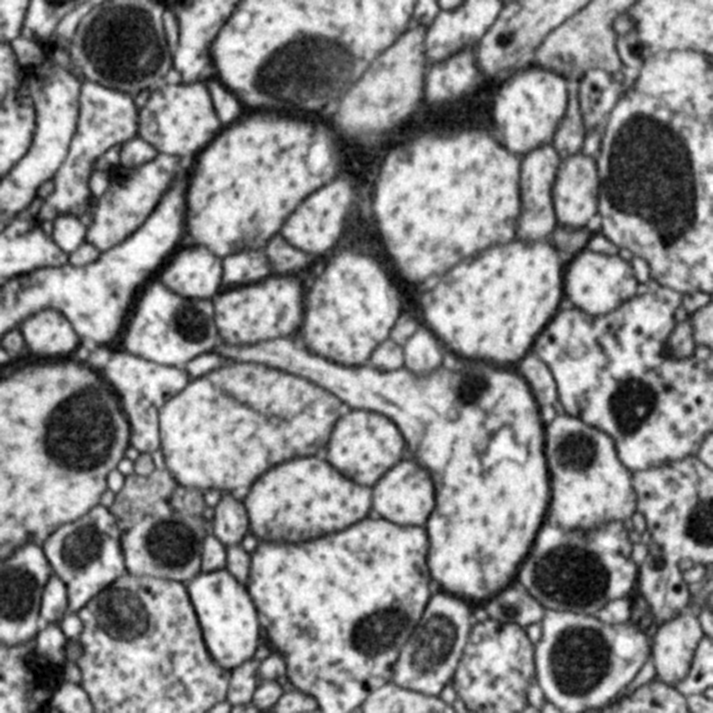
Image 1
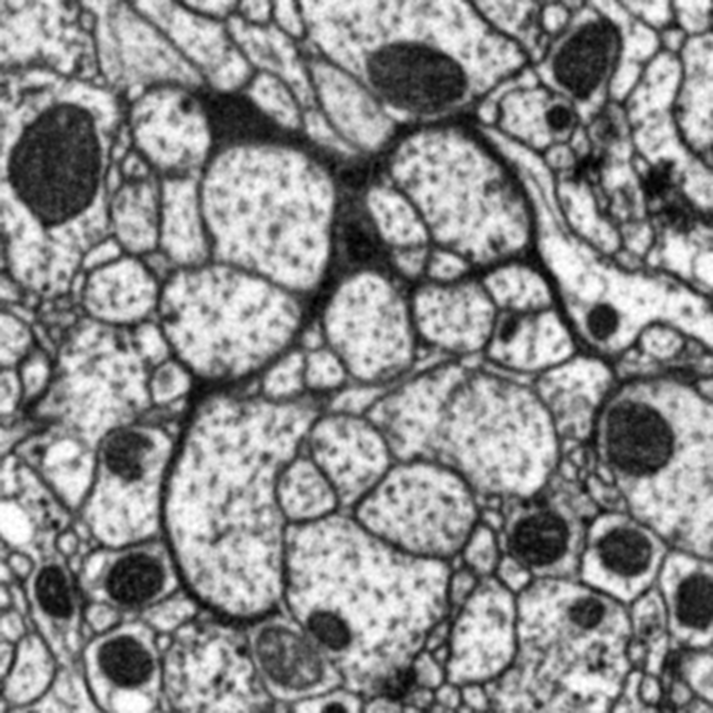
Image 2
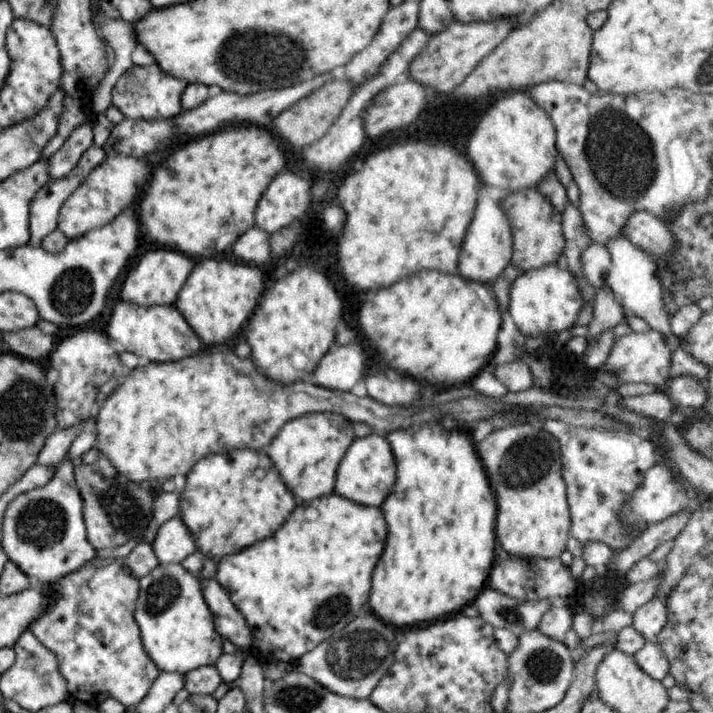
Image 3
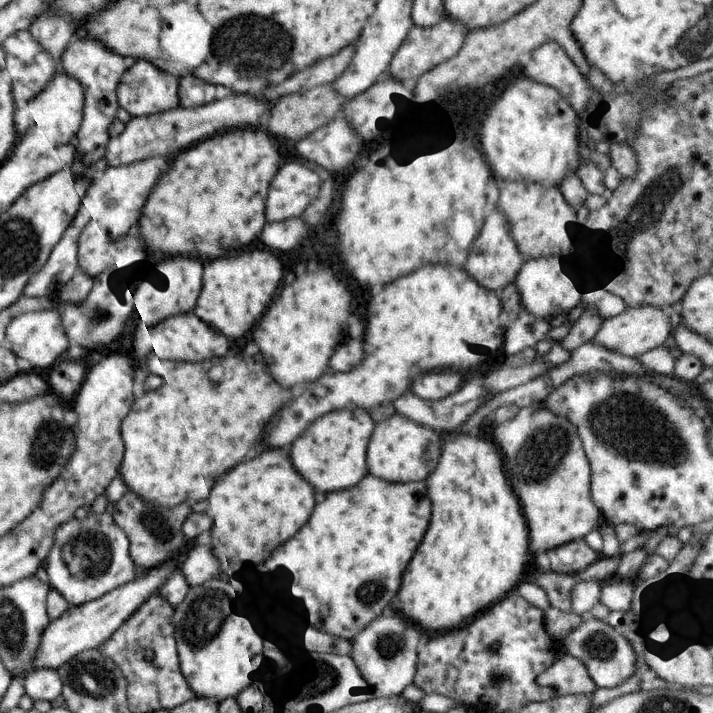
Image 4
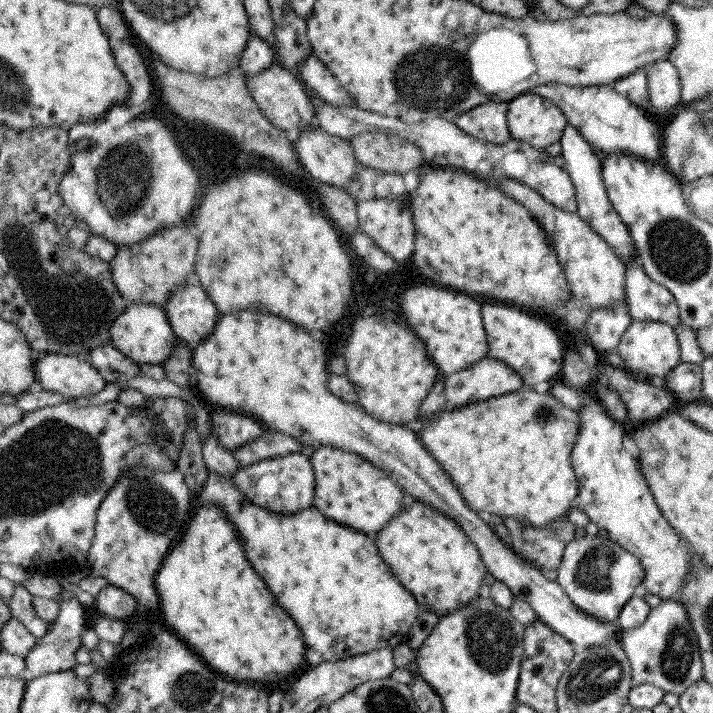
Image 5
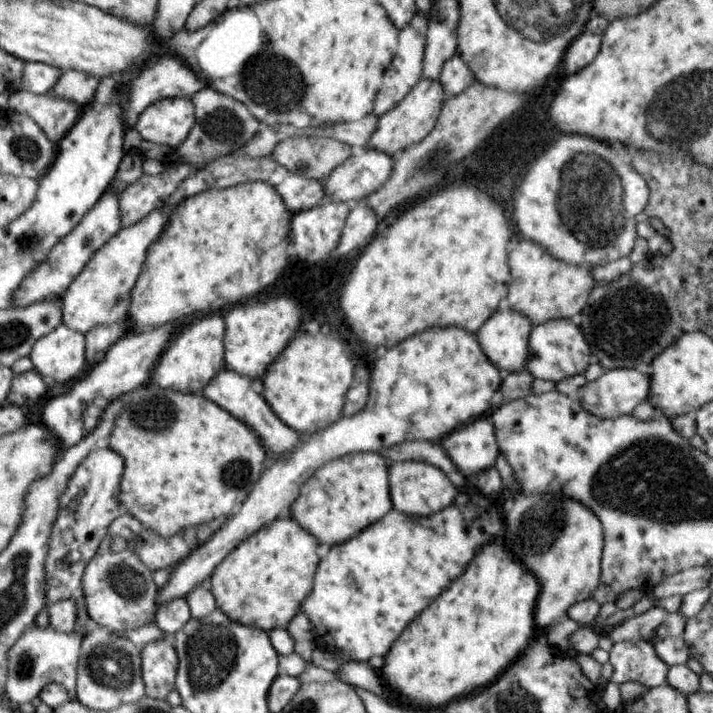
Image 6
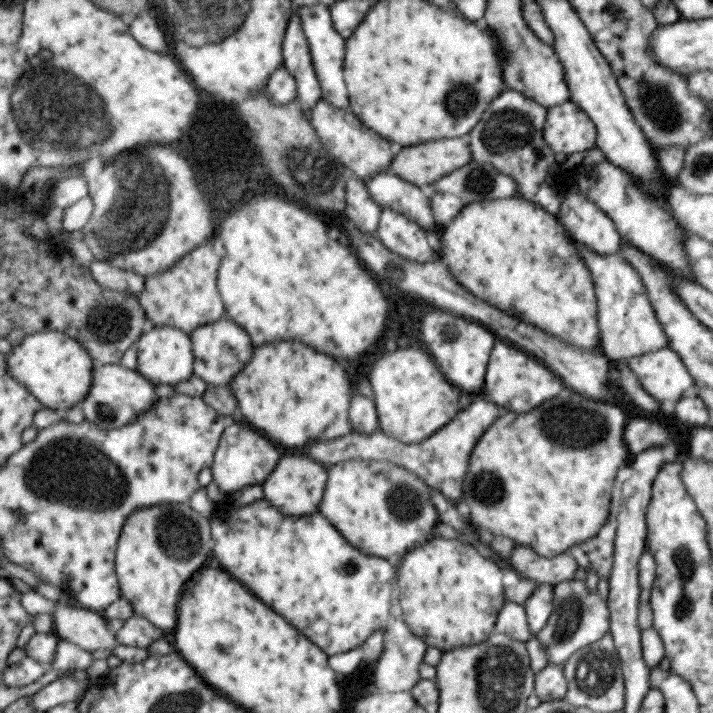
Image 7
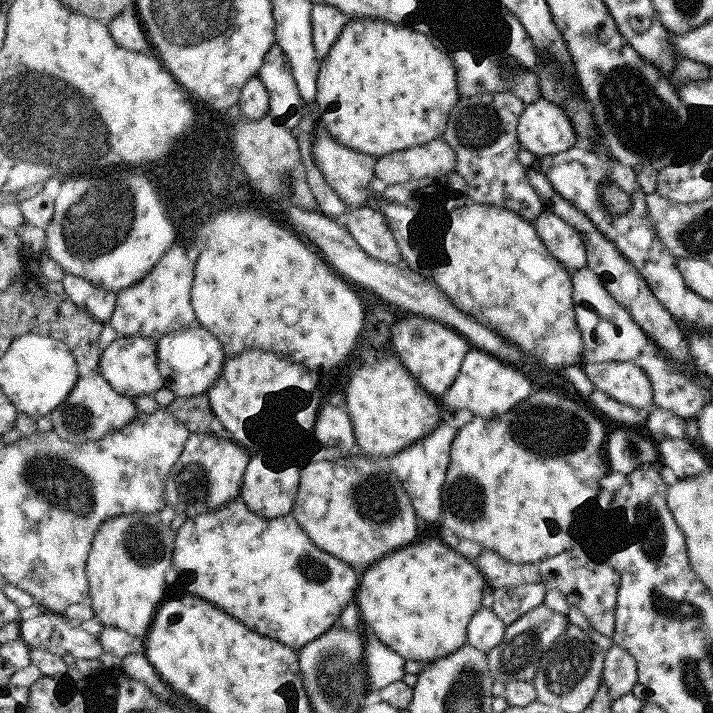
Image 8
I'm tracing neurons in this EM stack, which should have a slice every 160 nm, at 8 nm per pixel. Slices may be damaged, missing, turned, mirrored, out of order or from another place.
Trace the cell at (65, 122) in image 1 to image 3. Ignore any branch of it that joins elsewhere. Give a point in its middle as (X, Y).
(36, 66)

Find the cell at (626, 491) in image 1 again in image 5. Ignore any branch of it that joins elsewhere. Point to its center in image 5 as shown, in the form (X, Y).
(145, 512)

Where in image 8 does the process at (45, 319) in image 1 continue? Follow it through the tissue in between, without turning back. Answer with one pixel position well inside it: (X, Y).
(624, 382)

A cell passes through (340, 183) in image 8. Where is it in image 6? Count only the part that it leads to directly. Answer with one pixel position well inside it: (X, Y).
(416, 116)

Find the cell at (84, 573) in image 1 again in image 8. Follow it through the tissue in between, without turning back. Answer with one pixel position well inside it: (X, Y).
(515, 659)

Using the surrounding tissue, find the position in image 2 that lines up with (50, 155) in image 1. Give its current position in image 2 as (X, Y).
(662, 155)

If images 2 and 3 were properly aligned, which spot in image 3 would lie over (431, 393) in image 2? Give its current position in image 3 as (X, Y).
(236, 373)

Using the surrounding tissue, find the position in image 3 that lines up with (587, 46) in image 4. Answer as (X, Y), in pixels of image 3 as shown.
(588, 78)

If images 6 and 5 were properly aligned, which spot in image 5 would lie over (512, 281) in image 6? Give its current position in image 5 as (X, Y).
(191, 278)

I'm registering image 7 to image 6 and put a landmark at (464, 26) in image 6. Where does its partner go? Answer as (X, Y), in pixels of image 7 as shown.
(275, 23)

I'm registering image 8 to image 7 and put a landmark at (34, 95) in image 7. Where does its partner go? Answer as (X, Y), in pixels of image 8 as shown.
(11, 92)

